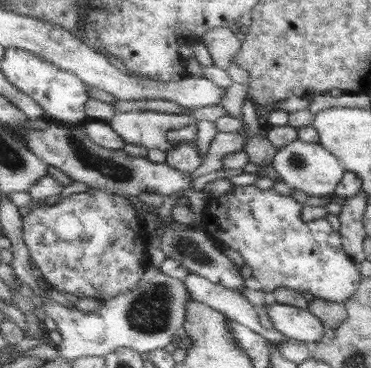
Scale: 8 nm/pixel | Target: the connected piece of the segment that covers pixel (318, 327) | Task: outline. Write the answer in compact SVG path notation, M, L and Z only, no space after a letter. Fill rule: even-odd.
M274 303L263 308L275 330L283 332L289 339L301 340L309 345L325 340L324 322L308 308Z

